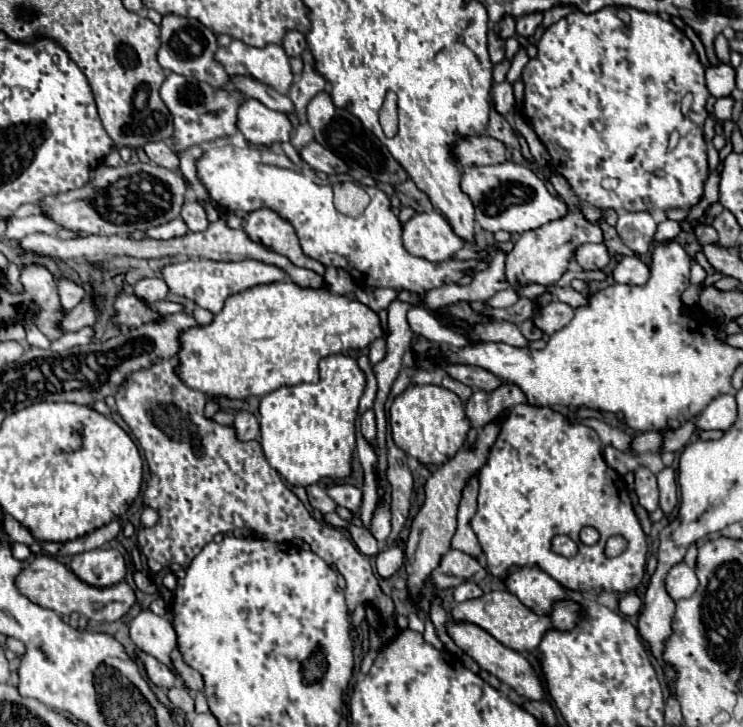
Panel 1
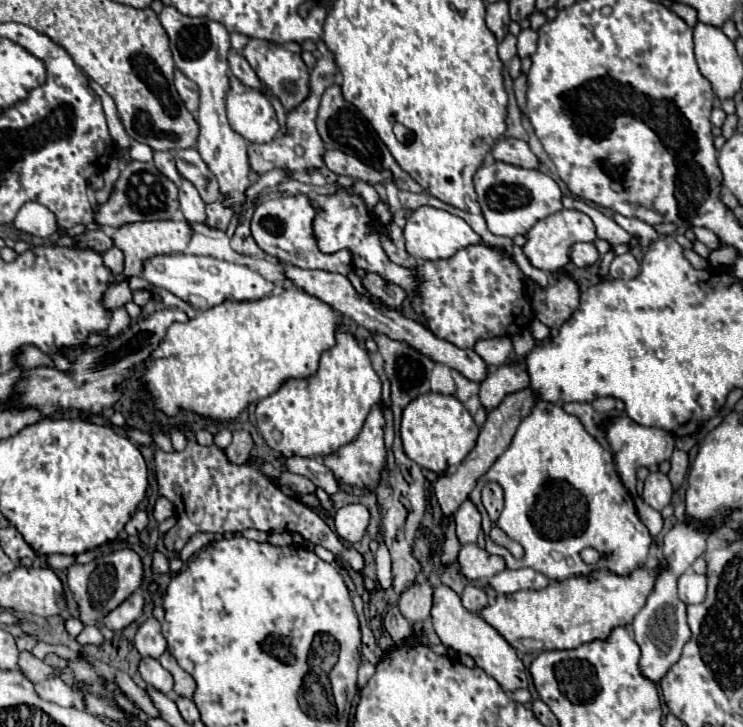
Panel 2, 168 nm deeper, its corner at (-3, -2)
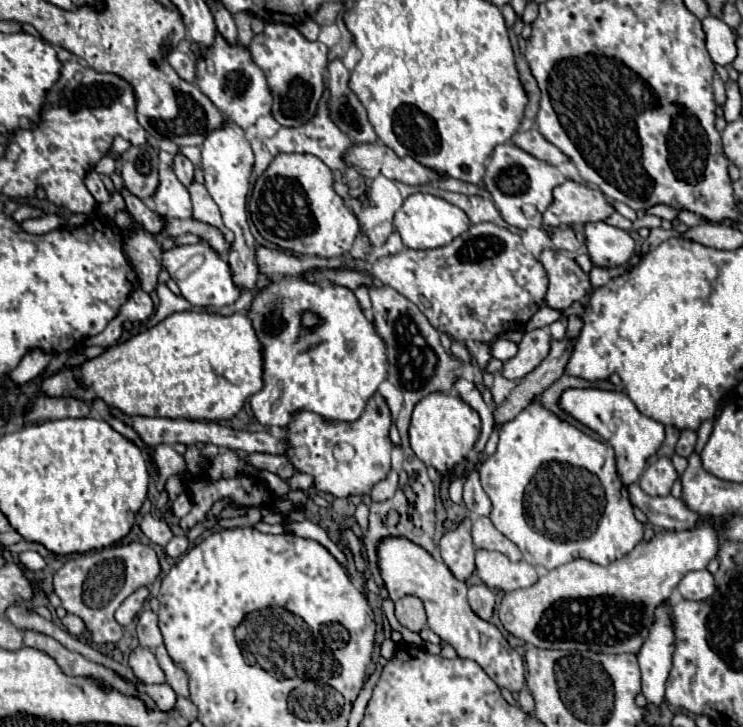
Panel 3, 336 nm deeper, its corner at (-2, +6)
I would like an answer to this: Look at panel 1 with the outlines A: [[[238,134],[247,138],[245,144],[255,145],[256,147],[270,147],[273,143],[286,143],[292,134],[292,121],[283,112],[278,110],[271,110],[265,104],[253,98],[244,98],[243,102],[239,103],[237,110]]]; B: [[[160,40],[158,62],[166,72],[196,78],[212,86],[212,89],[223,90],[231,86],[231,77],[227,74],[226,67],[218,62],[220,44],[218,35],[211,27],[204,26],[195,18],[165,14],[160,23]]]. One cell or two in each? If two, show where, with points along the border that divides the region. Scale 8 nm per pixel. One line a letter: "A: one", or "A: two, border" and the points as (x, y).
A: one
B: one

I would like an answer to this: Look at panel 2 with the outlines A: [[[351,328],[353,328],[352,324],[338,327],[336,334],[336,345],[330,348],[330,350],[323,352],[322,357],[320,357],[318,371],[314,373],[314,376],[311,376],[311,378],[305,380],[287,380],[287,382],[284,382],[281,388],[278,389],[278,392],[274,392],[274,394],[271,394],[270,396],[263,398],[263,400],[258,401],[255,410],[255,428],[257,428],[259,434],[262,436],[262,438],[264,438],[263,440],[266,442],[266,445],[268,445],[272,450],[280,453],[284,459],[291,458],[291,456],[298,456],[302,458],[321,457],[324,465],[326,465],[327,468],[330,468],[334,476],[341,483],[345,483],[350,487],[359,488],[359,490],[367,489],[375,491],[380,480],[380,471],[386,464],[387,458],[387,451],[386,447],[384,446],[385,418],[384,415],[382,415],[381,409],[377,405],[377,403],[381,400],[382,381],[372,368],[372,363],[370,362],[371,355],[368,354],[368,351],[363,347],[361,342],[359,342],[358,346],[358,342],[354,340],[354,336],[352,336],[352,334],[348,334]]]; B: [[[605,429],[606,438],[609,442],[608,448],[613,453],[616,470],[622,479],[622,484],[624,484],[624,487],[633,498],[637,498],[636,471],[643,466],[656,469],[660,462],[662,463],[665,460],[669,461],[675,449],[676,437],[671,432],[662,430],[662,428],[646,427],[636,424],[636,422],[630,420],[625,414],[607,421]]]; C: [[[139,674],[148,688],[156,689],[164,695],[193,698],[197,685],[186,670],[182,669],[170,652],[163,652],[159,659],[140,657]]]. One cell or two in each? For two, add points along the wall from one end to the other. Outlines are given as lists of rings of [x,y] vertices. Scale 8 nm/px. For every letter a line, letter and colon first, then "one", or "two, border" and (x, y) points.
A: two, border (376, 405), (367, 413), (354, 439), (322, 458)
B: one
C: two, border (159, 659), (158, 662), (173, 678), (173, 693)

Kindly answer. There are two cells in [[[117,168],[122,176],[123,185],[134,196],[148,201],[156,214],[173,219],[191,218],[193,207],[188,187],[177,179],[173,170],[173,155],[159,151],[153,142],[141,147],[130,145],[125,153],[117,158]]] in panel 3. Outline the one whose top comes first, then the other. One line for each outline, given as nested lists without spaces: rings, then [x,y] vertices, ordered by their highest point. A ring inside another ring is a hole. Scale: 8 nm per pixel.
[[[153,142],[142,144],[141,147],[130,145],[125,153],[117,158],[117,168],[122,176],[123,185],[128,188],[134,196],[142,198],[143,201],[149,201],[155,194],[159,185],[158,159],[159,150]]]
[[[159,151],[159,185],[149,199],[152,209],[162,217],[191,218],[193,207],[188,187],[177,179],[173,170],[173,155]]]

